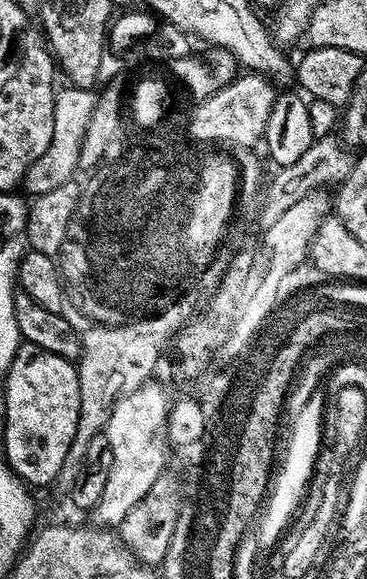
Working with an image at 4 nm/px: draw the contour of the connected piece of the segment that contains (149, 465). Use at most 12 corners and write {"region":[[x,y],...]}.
{"region":[[145,383],[114,407],[110,475],[90,517],[118,527],[165,472],[170,397]]}

